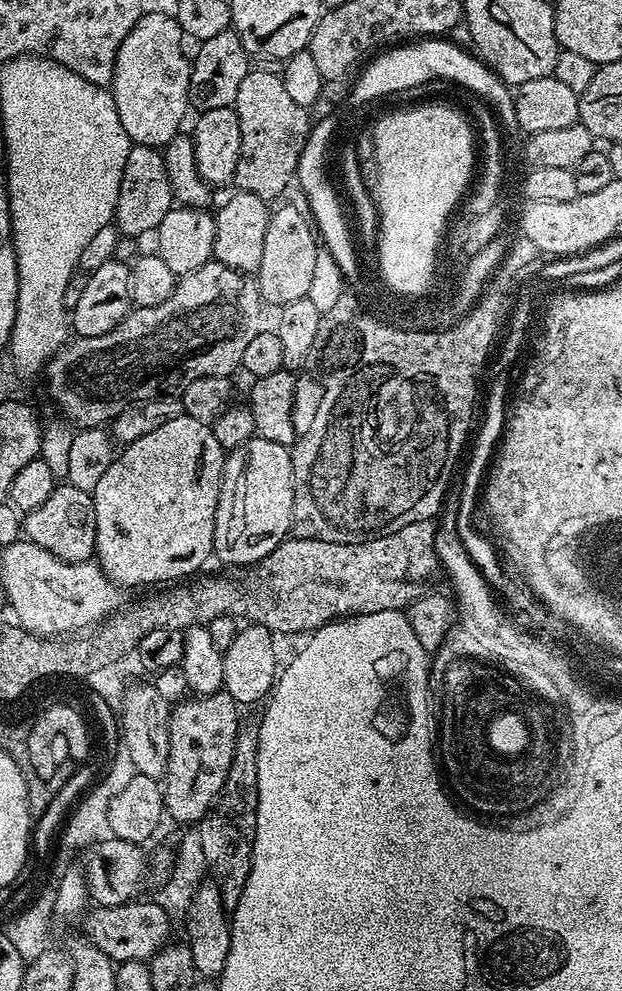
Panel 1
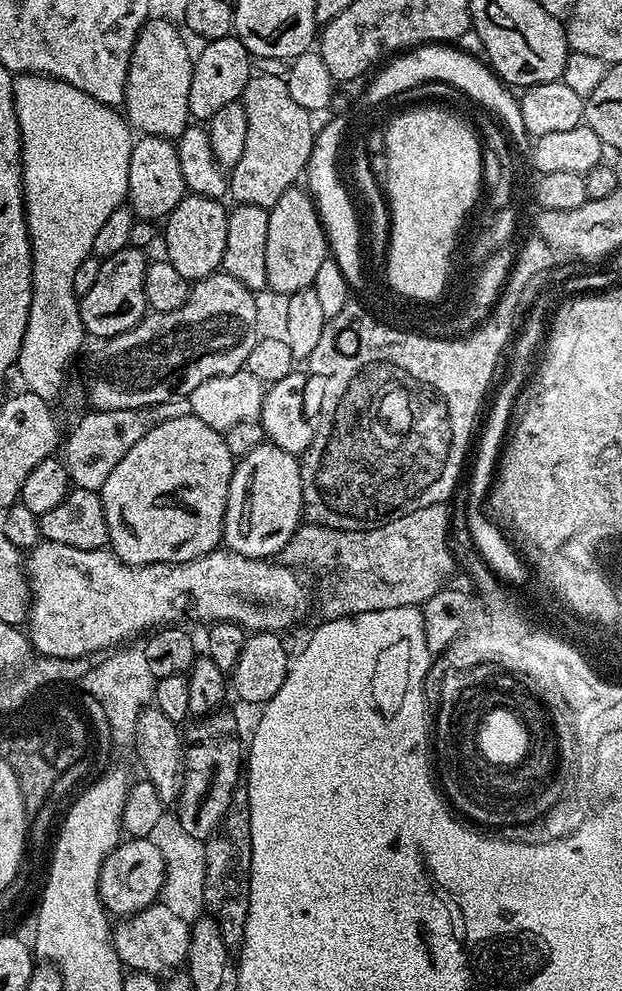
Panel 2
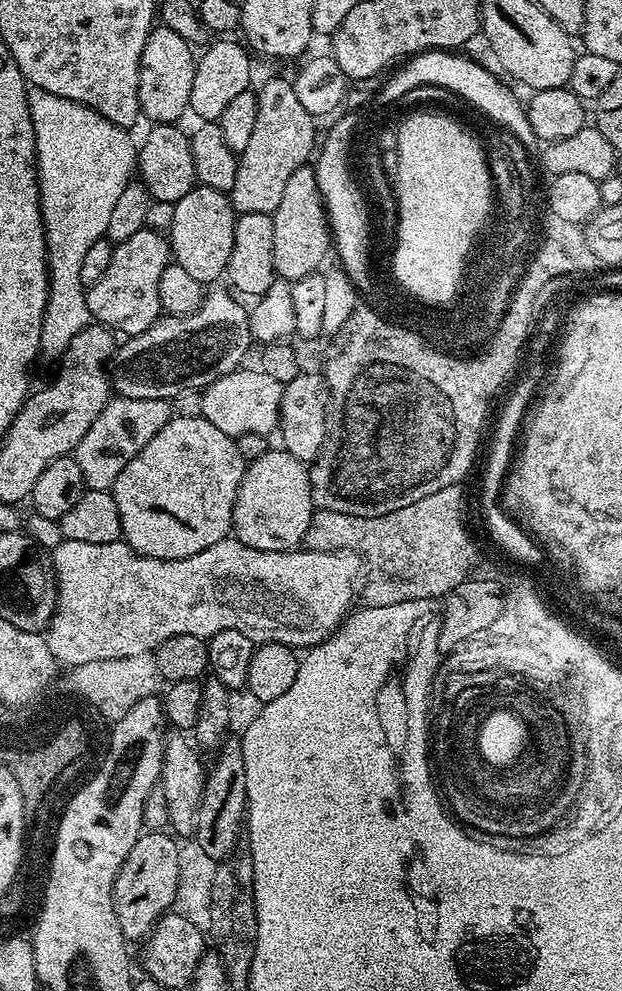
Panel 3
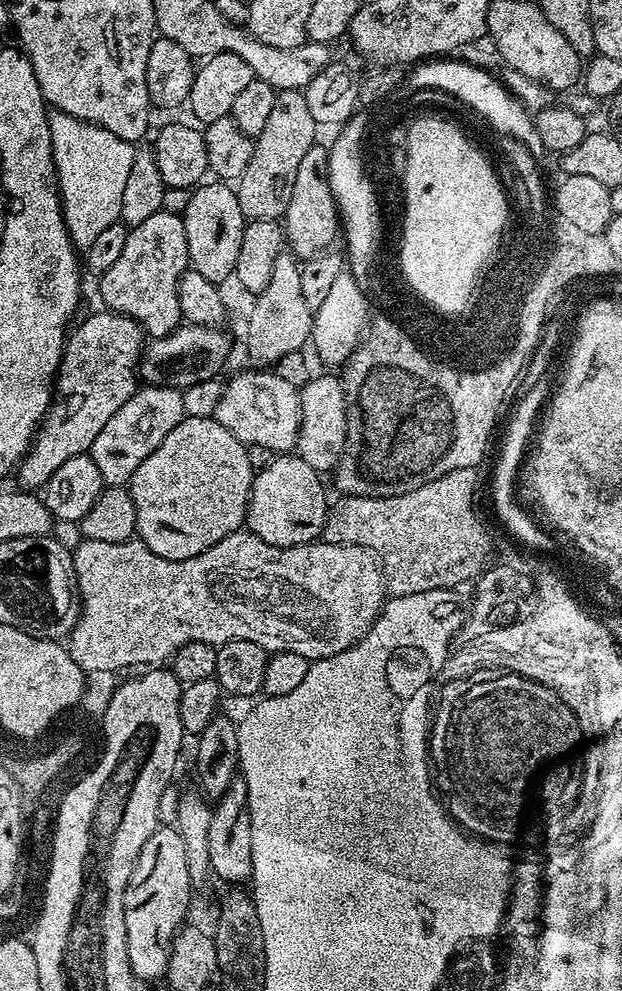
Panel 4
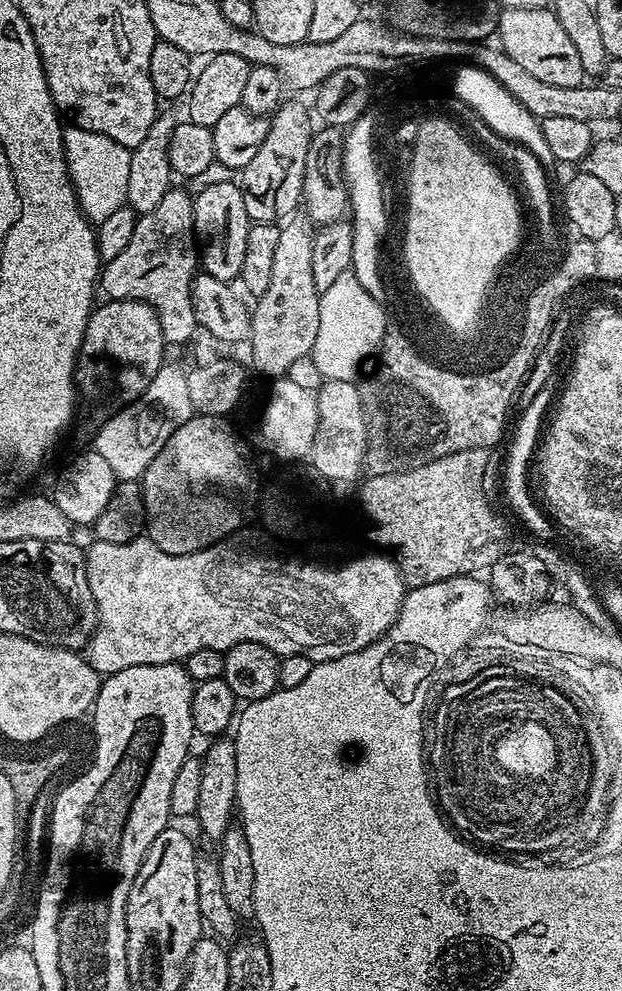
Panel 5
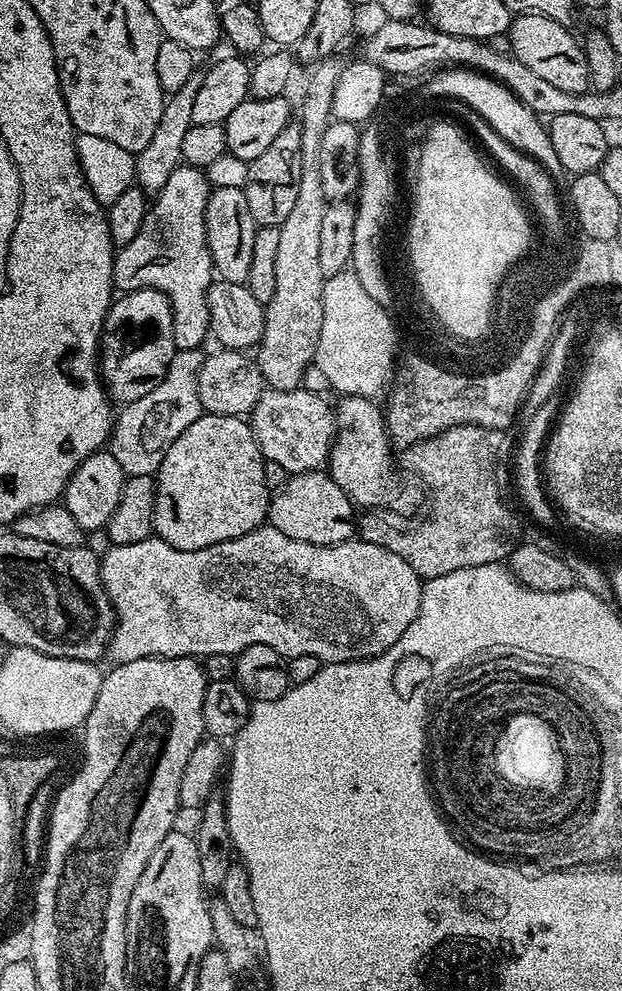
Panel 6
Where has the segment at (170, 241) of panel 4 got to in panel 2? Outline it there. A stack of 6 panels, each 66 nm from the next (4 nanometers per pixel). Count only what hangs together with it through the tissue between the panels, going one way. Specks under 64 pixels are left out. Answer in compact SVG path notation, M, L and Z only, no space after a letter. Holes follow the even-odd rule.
M135 246L118 250L113 256L100 260L98 279L94 281L94 286L90 286L90 290L86 290L84 296L79 297L80 317L89 337L117 336L144 319L149 311L146 296L146 272L149 263L149 257L144 257L143 250Z

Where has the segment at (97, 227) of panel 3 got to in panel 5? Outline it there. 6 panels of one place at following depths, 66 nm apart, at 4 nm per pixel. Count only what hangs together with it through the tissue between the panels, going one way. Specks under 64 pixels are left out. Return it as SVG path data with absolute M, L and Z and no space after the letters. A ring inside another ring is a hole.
M68 126L64 128L64 153L68 159L68 173L76 188L76 201L80 204L81 212L93 225L106 222L114 210L127 205L130 149L114 142L114 138L106 138L106 134L94 134L90 130Z

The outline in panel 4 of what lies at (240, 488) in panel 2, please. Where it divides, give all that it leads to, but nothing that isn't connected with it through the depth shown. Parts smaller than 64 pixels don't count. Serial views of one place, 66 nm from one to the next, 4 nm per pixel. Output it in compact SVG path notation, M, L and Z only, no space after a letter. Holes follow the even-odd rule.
M280 454L252 477L252 489L246 515L247 531L253 532L270 546L298 546L321 539L324 519L328 517L330 500L324 497L321 473L302 462L295 454Z

